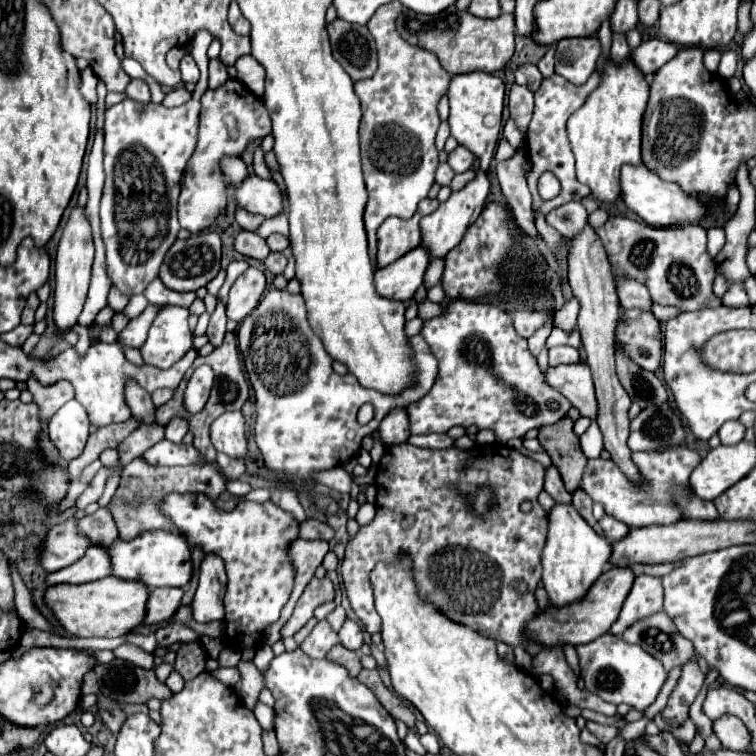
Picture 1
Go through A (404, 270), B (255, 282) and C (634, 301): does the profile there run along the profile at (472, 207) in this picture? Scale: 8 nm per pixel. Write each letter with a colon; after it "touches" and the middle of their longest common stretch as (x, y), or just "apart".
A: touches (428, 249)
B: apart
C: apart

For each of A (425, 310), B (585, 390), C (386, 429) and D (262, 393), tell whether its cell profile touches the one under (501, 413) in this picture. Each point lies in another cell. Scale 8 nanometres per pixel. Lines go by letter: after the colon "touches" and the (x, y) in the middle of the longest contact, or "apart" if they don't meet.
A: touches (436, 314)
B: touches (556, 390)
C: touches (408, 420)
D: touches (436, 372)

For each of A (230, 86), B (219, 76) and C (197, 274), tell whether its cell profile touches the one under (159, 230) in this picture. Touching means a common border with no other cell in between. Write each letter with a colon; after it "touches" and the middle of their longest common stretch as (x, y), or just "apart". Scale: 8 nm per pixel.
A: touches (195, 143)
B: touches (207, 73)
C: touches (164, 257)

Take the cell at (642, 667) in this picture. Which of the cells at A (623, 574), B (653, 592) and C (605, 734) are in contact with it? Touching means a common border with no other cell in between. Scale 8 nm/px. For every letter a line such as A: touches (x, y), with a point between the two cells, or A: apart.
A: touches (592, 640)
B: touches (615, 634)
C: apart

